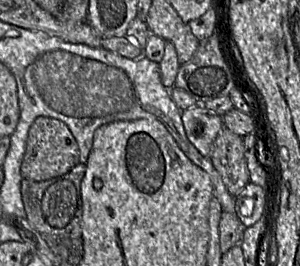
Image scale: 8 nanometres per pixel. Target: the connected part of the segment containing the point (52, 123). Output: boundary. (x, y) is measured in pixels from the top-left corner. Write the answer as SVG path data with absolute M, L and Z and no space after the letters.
M37 117L28 132L21 163L22 177L36 182L45 181L68 173L79 163L78 144L68 126L55 118Z

